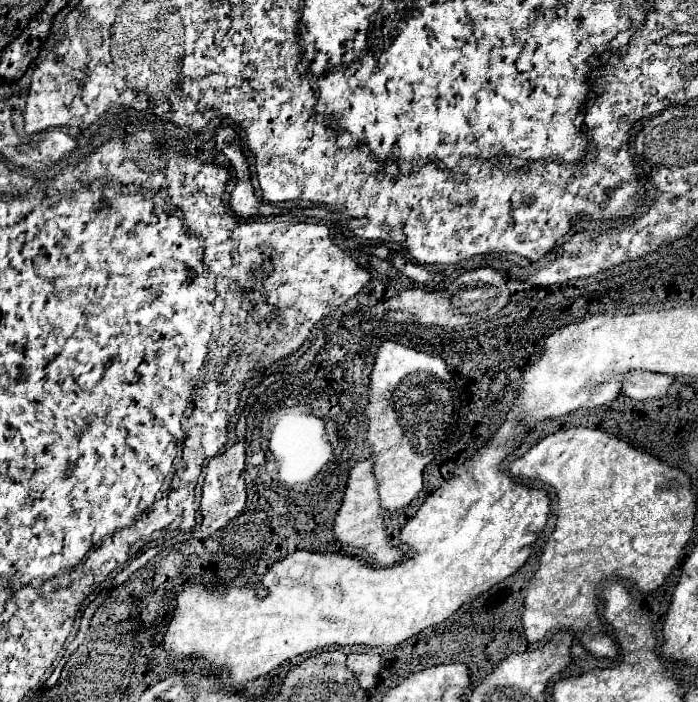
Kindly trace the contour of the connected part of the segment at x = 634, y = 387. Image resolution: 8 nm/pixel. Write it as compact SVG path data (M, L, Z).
M631 371L625 375L623 381L623 395L645 401L645 399L661 399L667 395L667 389L677 377L649 373L649 371Z

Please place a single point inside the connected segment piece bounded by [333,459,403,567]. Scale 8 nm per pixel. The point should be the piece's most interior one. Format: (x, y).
(361, 522)

